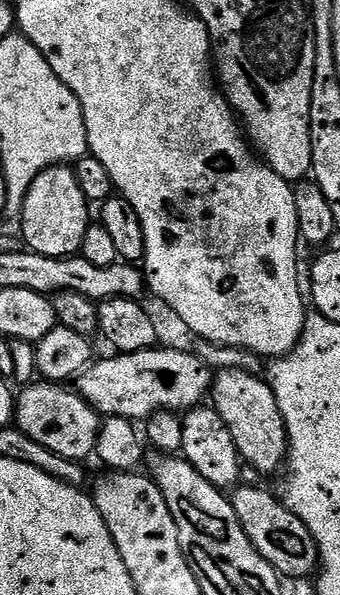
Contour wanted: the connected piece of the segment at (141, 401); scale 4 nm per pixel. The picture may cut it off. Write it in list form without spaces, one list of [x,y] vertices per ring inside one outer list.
[[[153,349],[109,356],[109,359],[97,358],[74,380],[81,398],[101,416],[147,421],[156,411],[187,413],[209,398],[214,371],[192,351]]]

